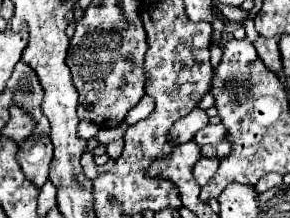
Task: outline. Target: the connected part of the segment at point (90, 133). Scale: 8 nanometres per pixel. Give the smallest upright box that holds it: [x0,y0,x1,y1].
[77,121,99,141]

